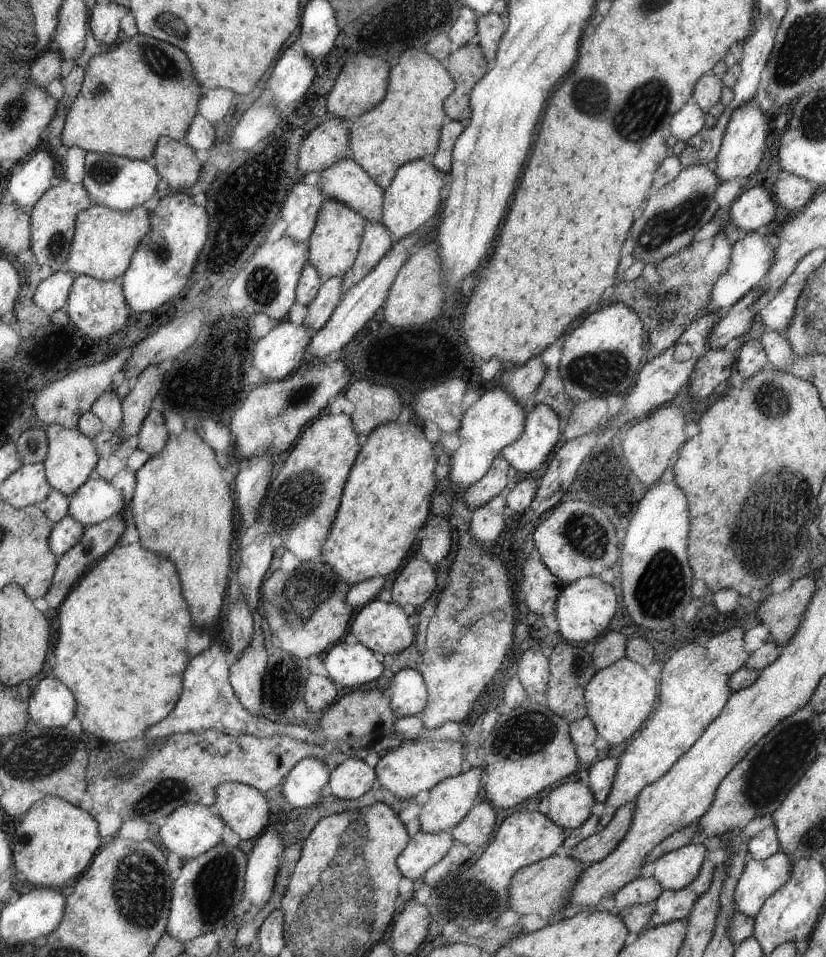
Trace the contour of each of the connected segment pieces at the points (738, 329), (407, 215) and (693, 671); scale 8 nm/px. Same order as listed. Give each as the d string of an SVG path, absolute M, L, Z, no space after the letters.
M758 286L729 309L721 313L720 318L708 338L708 348L724 348L728 342L746 334L754 319L754 303L762 298L762 288Z
M414 160L404 164L392 180L391 187L384 189L382 224L396 240L414 234L432 216L438 214L442 204L444 174L426 160Z
M732 628L724 634L712 636L704 644L692 642L680 648L657 670L660 678L659 708L656 708L656 714L652 714L648 724L632 736L628 748L618 758L614 783L604 802L604 813L599 818L600 828L611 823L616 812L624 804L637 799L644 788L667 775L694 747L731 699L732 689L728 680L748 663L748 656L750 653L744 648L742 628Z

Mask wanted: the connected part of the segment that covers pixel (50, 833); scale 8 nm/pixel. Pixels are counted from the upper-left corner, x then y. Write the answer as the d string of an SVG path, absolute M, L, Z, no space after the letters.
M46 796L28 810L26 818L16 828L16 871L26 876L35 887L60 889L70 878L78 878L87 871L100 848L96 820L76 805L56 796Z

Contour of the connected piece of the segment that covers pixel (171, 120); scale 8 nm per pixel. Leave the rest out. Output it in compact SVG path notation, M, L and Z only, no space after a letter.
M138 33L120 42L118 46L94 56L88 62L88 72L80 94L76 96L65 119L61 142L68 148L79 147L88 153L117 155L150 162L155 155L156 144L164 136L182 142L186 139L188 128L191 128L192 120L195 120L198 112L198 100L200 86L194 80L188 56L180 48Z

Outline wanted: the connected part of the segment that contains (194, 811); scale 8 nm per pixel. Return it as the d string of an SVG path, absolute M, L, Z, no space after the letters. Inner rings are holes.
M197 803L184 804L176 808L167 816L166 824L160 828L160 840L168 851L177 854L182 862L194 859L216 848L222 842L222 830L224 830L223 818L214 812L210 807Z

